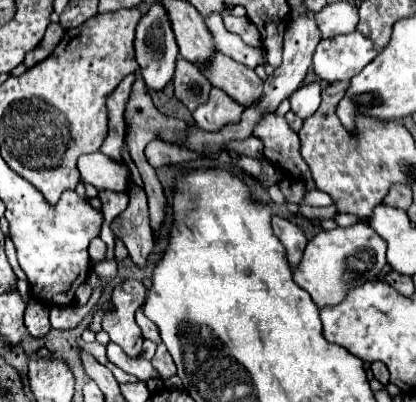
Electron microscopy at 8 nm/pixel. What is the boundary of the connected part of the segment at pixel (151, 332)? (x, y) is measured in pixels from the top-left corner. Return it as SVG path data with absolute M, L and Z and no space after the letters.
M142 306L136 310L136 324L142 328L142 334L144 334L144 338L148 338L148 340L152 340L152 342L160 342L160 334L158 334L158 328L146 318L146 314L144 314L144 310L142 310Z

